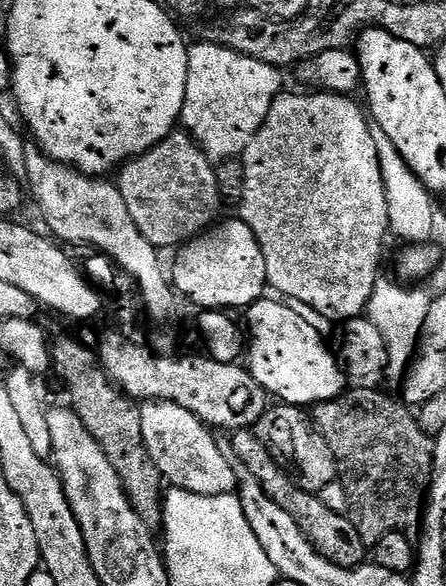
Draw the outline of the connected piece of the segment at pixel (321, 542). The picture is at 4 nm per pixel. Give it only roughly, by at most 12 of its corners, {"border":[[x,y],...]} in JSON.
{"border":[[256,430],[233,449],[319,554],[344,567],[366,562],[348,514],[323,505],[277,464]]}

